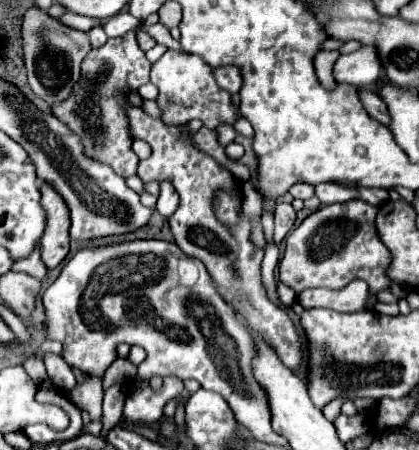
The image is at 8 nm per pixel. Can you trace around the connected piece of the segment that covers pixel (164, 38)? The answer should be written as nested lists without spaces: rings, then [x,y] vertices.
[[[154,24],[154,26],[150,26],[150,28],[142,26],[142,30],[146,30],[148,34],[152,34],[152,36],[156,38],[156,42],[158,42],[158,44],[164,44],[164,46],[168,46],[168,48],[172,48],[172,50],[180,52],[180,54],[186,54],[186,52],[182,50],[180,42],[178,42],[178,40],[174,40],[174,38],[170,36],[170,32],[168,32],[168,28],[166,28],[166,26],[162,26],[162,24]]]

